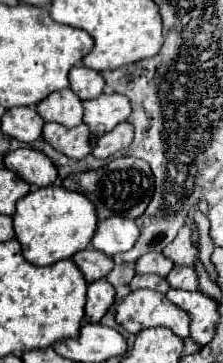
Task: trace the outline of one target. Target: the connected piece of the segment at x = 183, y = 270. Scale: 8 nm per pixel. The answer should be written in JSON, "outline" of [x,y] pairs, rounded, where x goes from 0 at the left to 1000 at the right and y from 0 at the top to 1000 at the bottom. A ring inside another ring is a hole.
{"outline":[[[789,730],[753,758],[744,758],[762,791],[807,791],[834,802],[879,802],[888,796],[888,758],[870,752],[870,730],[807,736]]]}

